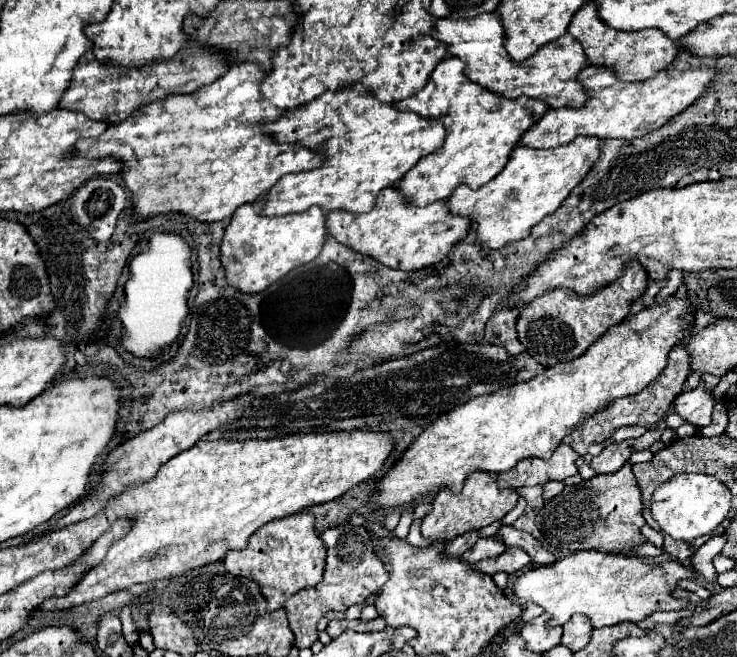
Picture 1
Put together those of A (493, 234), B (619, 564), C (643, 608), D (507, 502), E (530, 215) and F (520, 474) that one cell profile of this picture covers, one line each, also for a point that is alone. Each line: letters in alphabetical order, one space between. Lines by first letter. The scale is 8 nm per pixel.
A E
B C
D
F

